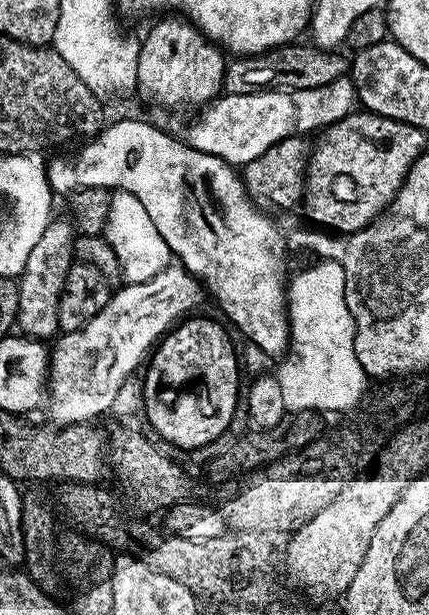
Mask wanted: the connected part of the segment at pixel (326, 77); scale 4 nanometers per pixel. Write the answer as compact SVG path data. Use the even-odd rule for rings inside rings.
M288 44L265 54L235 56L228 61L223 74L223 90L229 94L254 94L256 90L286 88L289 90L308 90L333 84L333 80L348 77L349 62L341 53L322 50L314 44L299 46Z

